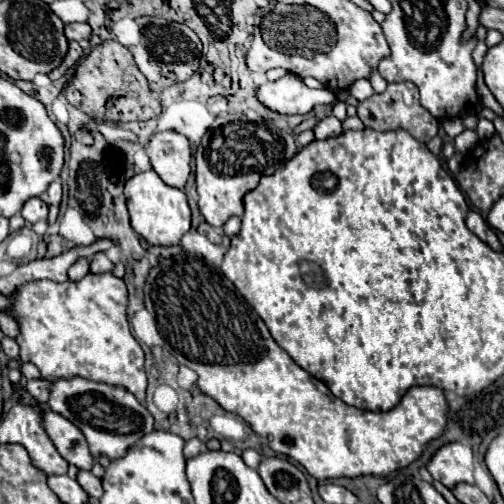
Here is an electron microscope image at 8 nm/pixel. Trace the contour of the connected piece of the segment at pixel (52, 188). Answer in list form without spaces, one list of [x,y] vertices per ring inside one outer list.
[[[54,180],[54,182],[40,194],[40,198],[42,198],[46,204],[60,204],[60,196],[62,196],[62,184],[60,184],[60,180]]]

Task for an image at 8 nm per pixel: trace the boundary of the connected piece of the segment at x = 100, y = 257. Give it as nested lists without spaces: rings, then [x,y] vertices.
[[[98,252],[92,260],[90,260],[90,270],[96,272],[96,274],[102,274],[102,272],[112,272],[114,264],[110,262],[110,258],[106,256],[106,252]]]

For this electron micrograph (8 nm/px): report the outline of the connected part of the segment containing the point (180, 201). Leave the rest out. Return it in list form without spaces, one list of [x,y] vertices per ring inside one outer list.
[[[154,170],[134,174],[126,182],[124,194],[126,194],[126,204],[128,204],[132,228],[148,244],[176,246],[180,242],[180,238],[190,230],[190,208],[188,208],[186,194],[178,188],[164,184]]]

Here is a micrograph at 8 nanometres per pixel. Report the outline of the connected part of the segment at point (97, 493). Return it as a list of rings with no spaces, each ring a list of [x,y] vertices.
[[[80,470],[80,472],[78,472],[78,482],[80,482],[80,486],[82,486],[92,498],[100,498],[100,496],[102,496],[102,482],[100,482],[100,478],[96,478],[94,474],[90,474],[88,470]]]

